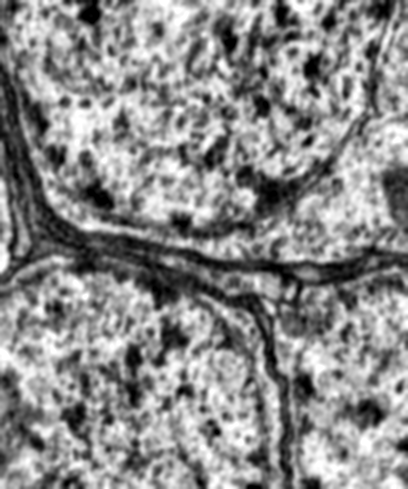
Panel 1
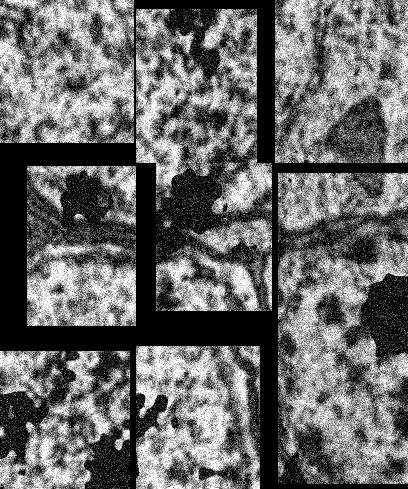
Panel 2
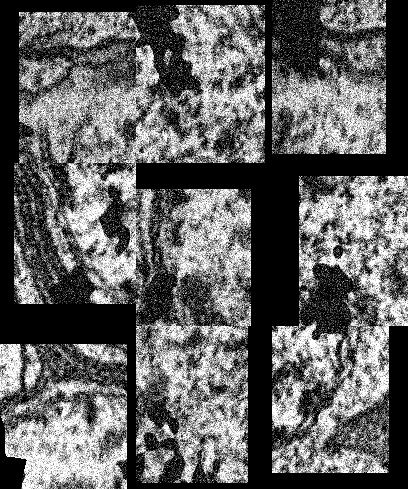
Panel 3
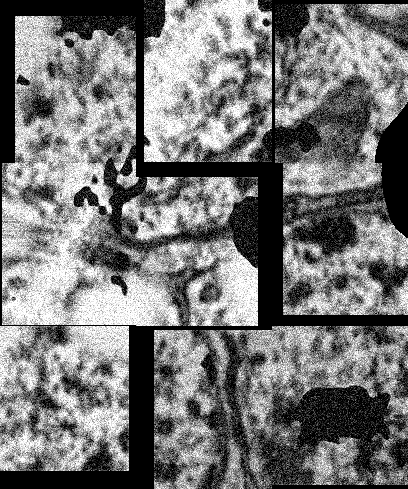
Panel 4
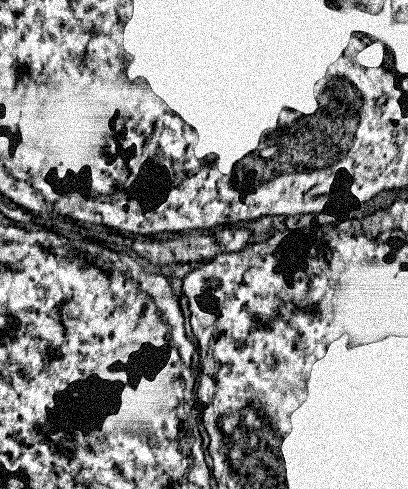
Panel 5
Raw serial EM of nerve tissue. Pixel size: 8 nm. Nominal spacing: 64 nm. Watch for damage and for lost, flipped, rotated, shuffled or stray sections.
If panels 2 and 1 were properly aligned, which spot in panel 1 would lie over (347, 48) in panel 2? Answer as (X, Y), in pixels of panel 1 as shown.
(398, 91)

